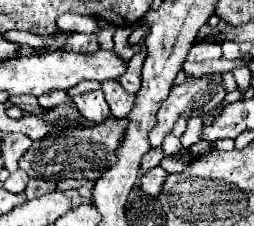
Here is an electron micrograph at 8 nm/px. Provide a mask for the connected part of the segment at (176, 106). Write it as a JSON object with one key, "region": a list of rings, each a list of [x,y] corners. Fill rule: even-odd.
{"region":[[[220,75],[202,77],[190,83],[176,85],[170,91],[170,97],[162,101],[162,109],[158,109],[156,113],[156,125],[148,137],[150,145],[160,147],[164,137],[172,131],[172,125],[180,115],[188,115],[188,117],[206,115],[216,105],[220,105],[224,95],[226,91],[224,91]]]}

